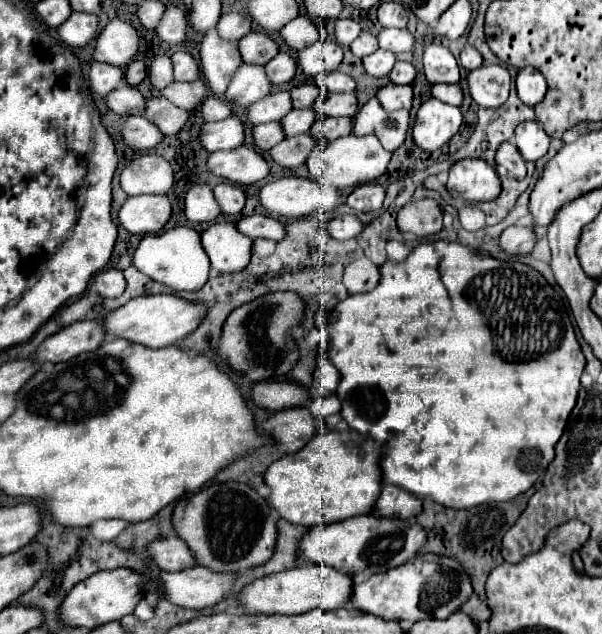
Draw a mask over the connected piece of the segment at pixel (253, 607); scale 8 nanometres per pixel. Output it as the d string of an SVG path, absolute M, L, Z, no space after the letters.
M307 564L307 566L295 566L291 570L271 574L265 578L255 580L253 584L243 588L241 606L249 610L251 614L303 614L313 608L323 610L335 610L343 606L351 598L353 580L333 568L321 566L321 564Z

